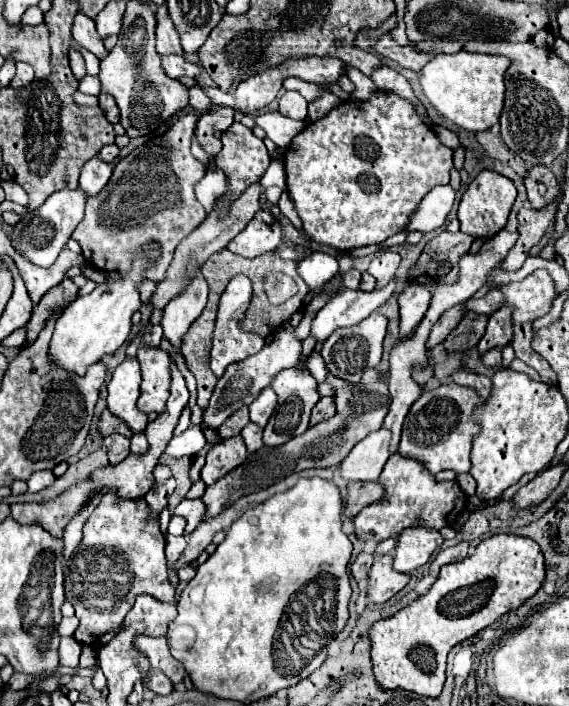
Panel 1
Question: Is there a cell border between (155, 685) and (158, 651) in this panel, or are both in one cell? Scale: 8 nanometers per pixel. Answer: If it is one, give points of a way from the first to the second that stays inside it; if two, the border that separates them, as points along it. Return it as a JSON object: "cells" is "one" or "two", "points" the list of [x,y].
{"cells":"two","points":[[151,668],[161,670],[172,681],[172,684],[176,686]]}

